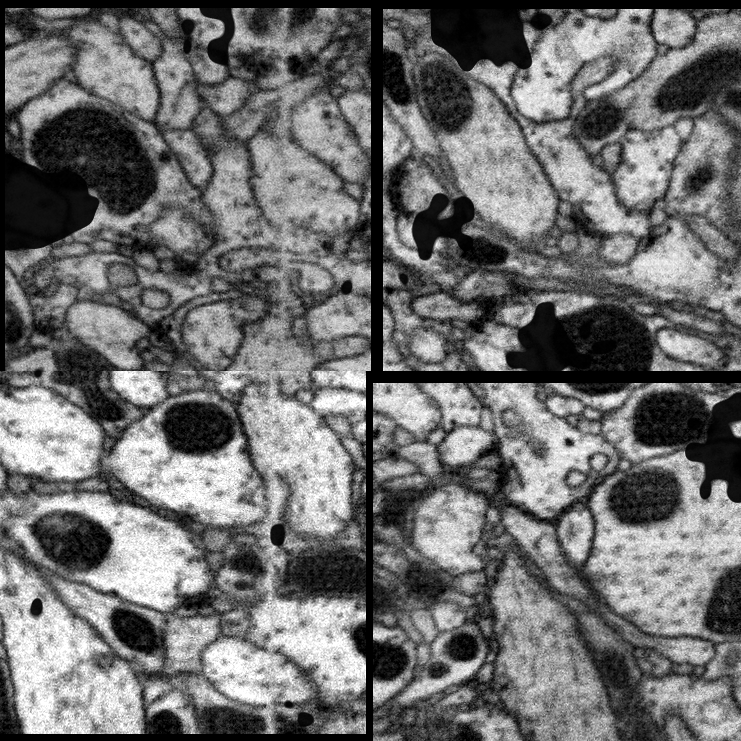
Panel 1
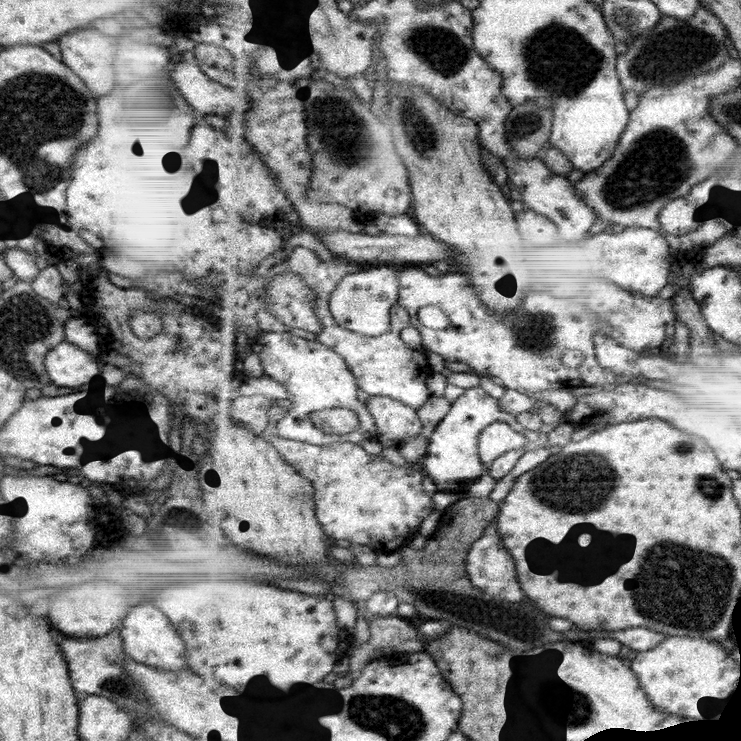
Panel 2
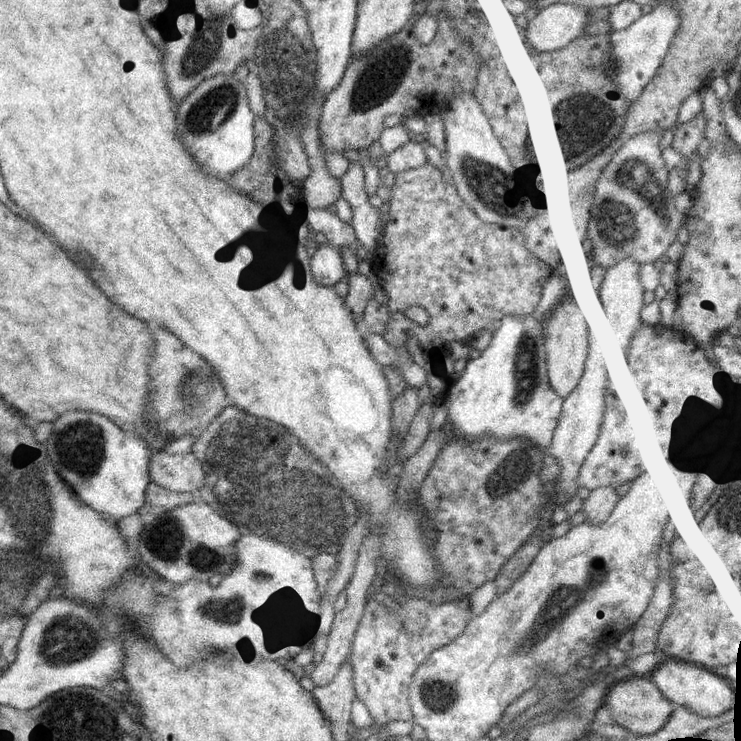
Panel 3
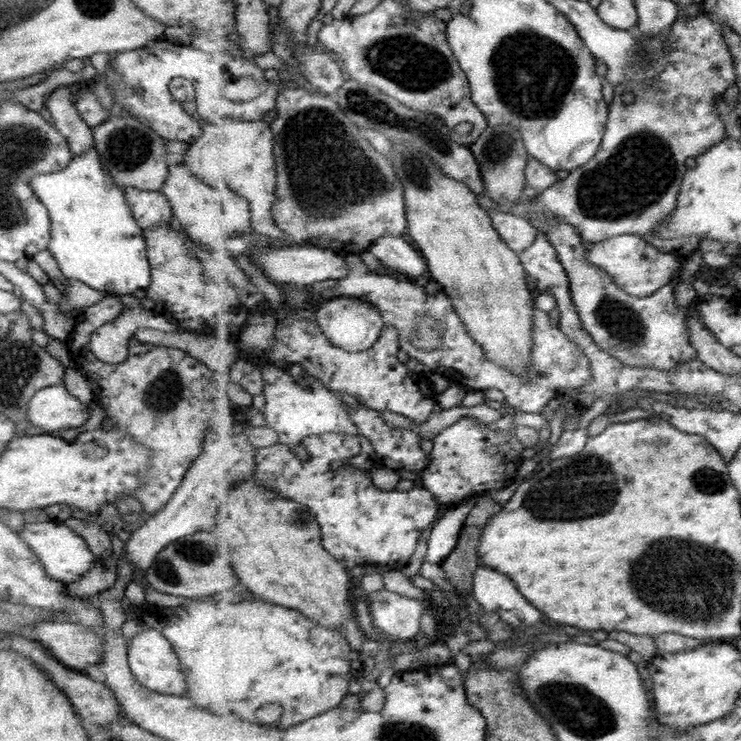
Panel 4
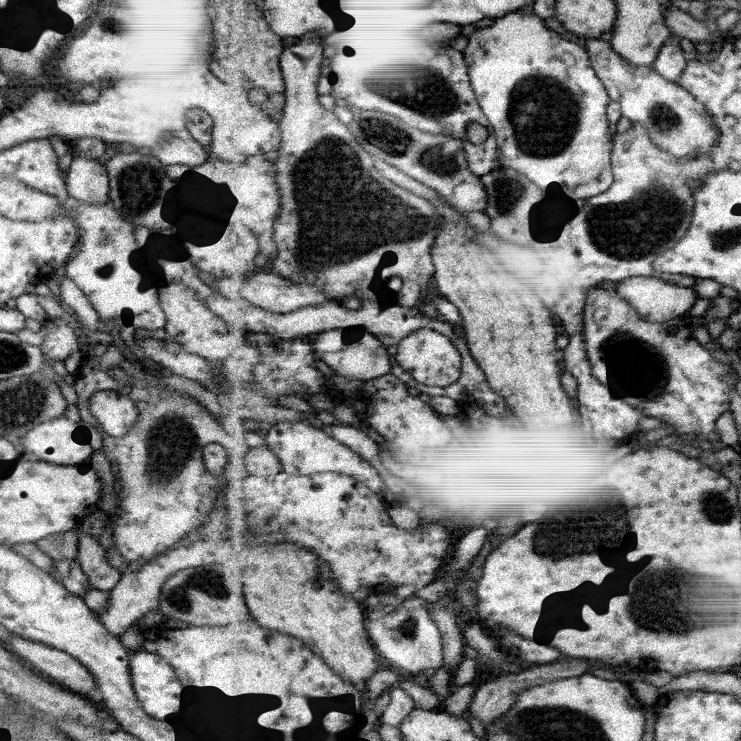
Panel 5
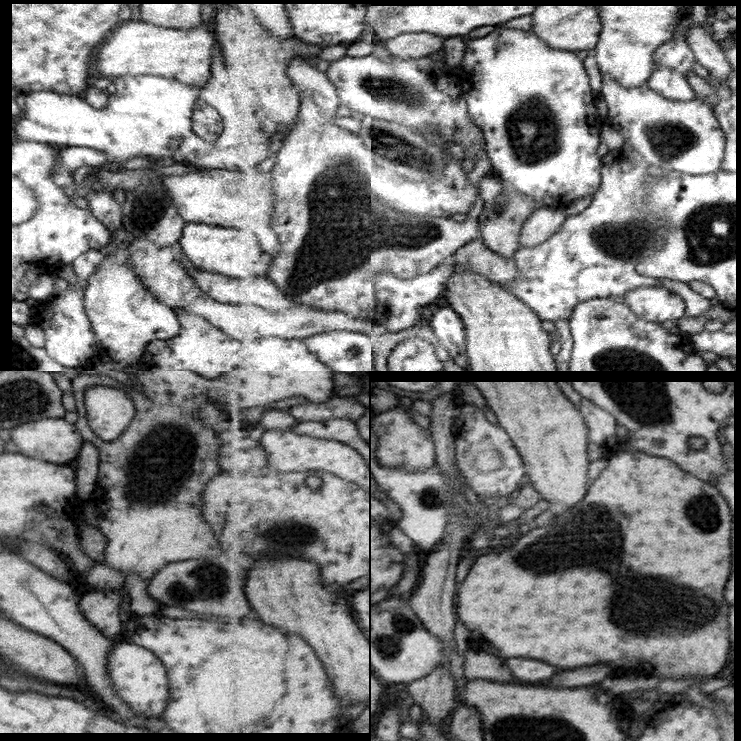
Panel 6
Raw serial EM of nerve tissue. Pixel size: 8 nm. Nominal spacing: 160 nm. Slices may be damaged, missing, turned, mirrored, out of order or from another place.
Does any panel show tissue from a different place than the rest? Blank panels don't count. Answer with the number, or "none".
3

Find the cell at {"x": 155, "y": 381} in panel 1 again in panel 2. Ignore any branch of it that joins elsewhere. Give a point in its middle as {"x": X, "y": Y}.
{"x": 68, "y": 366}

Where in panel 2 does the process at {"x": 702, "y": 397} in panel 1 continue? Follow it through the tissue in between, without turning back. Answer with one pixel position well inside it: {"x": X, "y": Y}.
{"x": 630, "y": 403}

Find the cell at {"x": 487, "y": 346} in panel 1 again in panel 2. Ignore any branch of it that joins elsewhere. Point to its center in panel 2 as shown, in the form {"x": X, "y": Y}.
{"x": 453, "y": 459}

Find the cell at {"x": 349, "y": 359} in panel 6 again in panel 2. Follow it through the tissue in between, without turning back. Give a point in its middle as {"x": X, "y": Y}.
{"x": 363, "y": 303}

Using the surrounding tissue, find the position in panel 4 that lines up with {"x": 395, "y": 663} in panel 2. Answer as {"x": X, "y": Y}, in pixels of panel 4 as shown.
{"x": 412, "y": 680}

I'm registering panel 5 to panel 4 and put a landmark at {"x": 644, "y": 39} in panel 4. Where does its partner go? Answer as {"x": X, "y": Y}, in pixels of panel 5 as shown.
{"x": 662, "y": 72}

